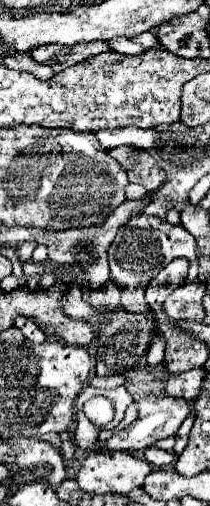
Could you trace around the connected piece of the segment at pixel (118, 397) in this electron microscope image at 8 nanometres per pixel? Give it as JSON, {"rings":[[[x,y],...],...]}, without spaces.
{"rings":[[[121,385],[121,387],[115,387],[115,389],[103,389],[101,395],[107,395],[107,397],[113,399],[113,403],[115,403],[115,417],[107,426],[108,430],[112,430],[123,419],[127,405],[133,403],[133,397],[127,393],[127,389],[125,389],[123,385]]]}

